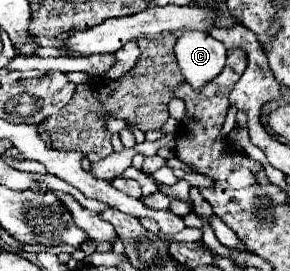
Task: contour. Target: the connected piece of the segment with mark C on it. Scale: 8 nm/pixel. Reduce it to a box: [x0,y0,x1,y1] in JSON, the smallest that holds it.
[174,32,226,90]

